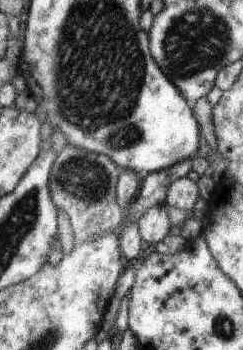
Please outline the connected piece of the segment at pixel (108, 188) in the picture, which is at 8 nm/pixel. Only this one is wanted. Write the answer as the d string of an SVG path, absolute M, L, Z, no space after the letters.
M69 144L65 146L58 156L59 158L55 159L51 169L50 191L54 203L70 219L76 241L93 241L120 225L123 220L124 208L118 204L118 182L123 169L107 155L99 156L99 153L85 151Z

